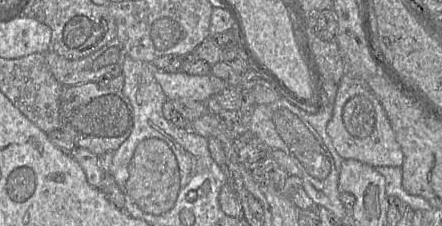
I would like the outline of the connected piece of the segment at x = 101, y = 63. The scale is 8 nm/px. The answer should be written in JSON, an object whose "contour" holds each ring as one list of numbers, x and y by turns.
{"contour":[[117,37,99,50,78,60,66,59,54,51,45,54,52,75,63,87,96,82,113,70,121,70,127,56]]}

